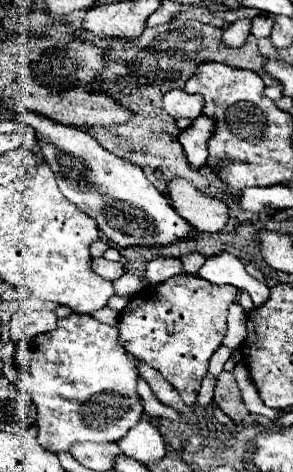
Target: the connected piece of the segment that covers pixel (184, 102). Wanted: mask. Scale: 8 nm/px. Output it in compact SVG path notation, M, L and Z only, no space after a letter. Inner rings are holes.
M171 91L163 97L163 109L173 119L197 119L199 115L203 115L203 97L185 91Z

